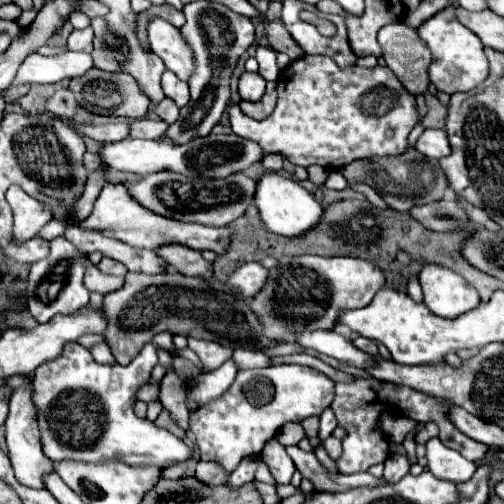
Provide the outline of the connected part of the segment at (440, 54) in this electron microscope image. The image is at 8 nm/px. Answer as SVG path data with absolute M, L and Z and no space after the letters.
M453 5L435 13L431 19L423 21L417 31L433 53L433 61L429 65L429 79L439 91L445 91L449 95L457 91L471 91L477 85L481 85L481 81L485 81L489 65L483 51L483 43L471 29L457 21Z

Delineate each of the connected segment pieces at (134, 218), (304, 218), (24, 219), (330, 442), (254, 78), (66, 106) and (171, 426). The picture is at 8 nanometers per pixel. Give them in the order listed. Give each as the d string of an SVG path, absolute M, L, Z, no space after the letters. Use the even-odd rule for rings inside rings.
M105 185L93 205L91 215L83 221L83 225L87 229L101 231L107 237L119 239L131 247L141 247L141 249L151 249L151 251L159 251L159 247L163 245L177 243L195 251L211 249L215 253L221 253L229 243L227 227L205 227L205 225L183 223L169 217L159 217L157 213L149 213L149 209L145 209L139 201L133 201L133 197L129 197L127 185Z
M263 173L257 179L257 189L255 189L253 201L259 209L263 223L267 225L267 229L277 235L283 235L283 237L295 237L295 235L305 233L321 219L321 213L323 213L323 207L315 201L315 197L305 187L301 187L295 179L283 177L279 173Z
M13 185L7 191L7 203L13 209L13 235L17 241L27 241L35 237L41 227L51 221L51 211L39 201L29 197L21 187Z
M327 437L325 441L323 441L323 445L325 445L325 449L327 449L327 453L329 453L329 457L331 459L339 459L341 457L341 441L339 439L335 439L335 437Z
M245 71L239 77L239 95L245 101L259 101L265 93L265 79L259 73Z
M61 87L59 91L55 91L55 95L49 97L49 101L47 101L45 107L47 107L47 111L51 111L57 117L63 117L63 115L73 117L75 111L79 109L77 99L73 97L73 91L67 89L67 87Z
M163 409L161 413L159 413L159 417L157 417L157 421L155 421L159 427L165 427L165 429L169 429L173 435L177 435L179 439L183 439L185 437L185 431L177 425L177 421L171 417L171 413L167 411L167 409Z

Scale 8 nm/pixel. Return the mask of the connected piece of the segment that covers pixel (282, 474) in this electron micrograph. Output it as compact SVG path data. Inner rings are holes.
M271 437L265 443L265 449L261 451L261 459L269 465L271 475L279 485L291 483L291 475L295 473L293 461L289 461L289 455L285 453L285 447L277 441L277 437Z

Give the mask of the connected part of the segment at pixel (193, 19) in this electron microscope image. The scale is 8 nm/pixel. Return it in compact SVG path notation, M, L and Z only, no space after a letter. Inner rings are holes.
M197 1L187 3L183 7L183 13L187 17L185 25L181 27L181 35L191 45L197 61L197 71L193 79L189 79L191 87L191 101L181 107L179 119L167 129L167 139L173 143L187 143L193 137L205 137L213 129L213 125L219 123L225 107L231 101L231 75L237 65L237 59L249 49L249 45L255 41L255 27L249 17L243 17L235 11L229 11L221 3L209 3L209 1ZM197 107L205 107L205 115L199 123L191 123L189 117Z

